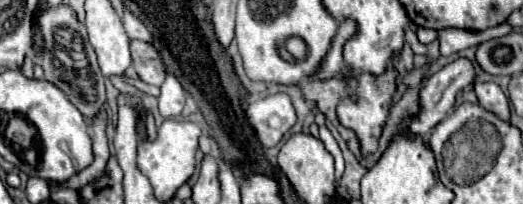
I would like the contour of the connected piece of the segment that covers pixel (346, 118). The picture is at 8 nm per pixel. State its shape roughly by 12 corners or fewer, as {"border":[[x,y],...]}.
{"border":[[395,69],[361,75],[353,103],[337,107],[339,121],[361,139],[363,153],[377,149],[395,89]]}

